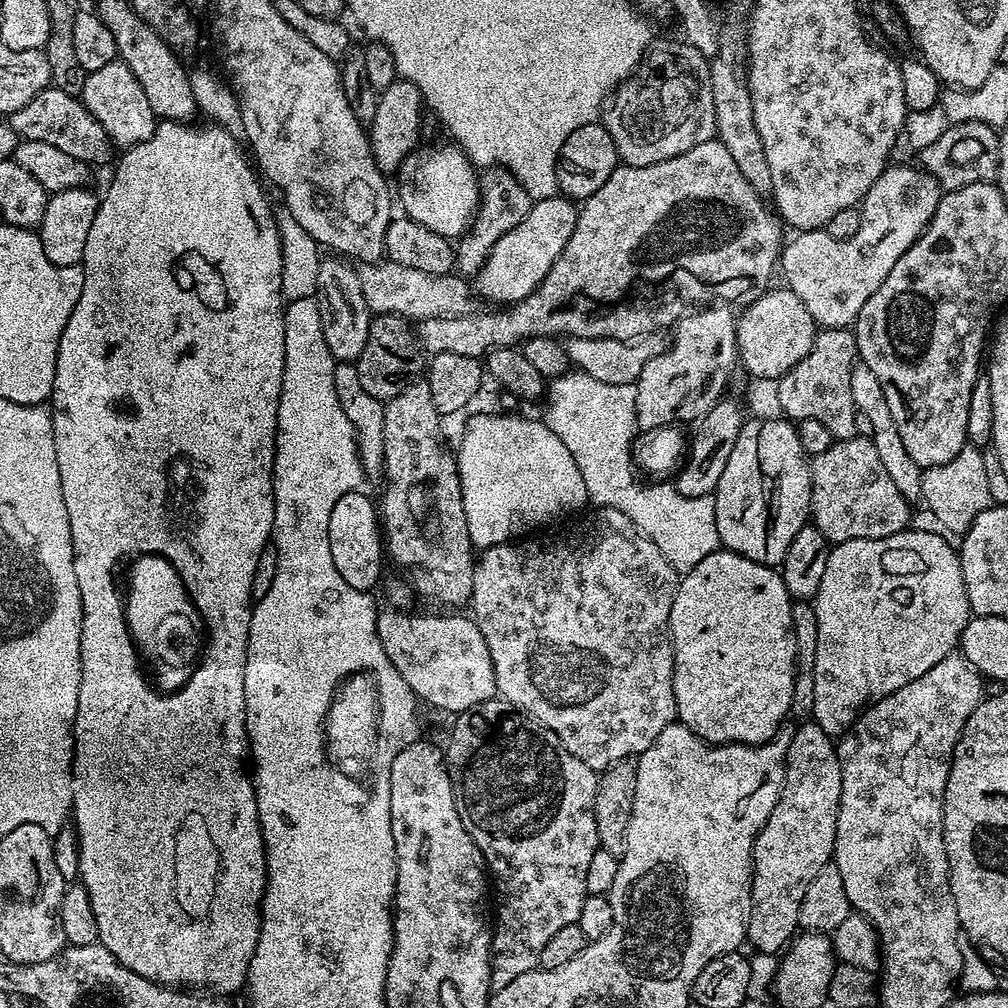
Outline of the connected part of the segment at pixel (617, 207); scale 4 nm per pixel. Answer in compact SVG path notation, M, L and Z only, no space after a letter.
M718 138L706 140L689 149L688 152L654 162L650 166L638 166L637 168L618 166L612 171L610 178L606 178L606 182L602 182L602 186L598 186L598 190L594 194L590 194L587 200L579 205L574 232L570 234L562 254L558 254L554 266L550 266L550 274L546 274L546 278L542 278L542 282L531 294L522 298L517 304L507 305L506 310L492 310L496 312L476 310L470 316L446 316L419 321L415 325L414 331L420 341L420 347L428 354L445 352L446 354L466 354L484 358L496 348L510 348L519 345L531 336L614 338L631 342L642 336L659 333L663 330L662 328L669 327L668 329L671 329L689 310L695 309L697 306L704 306L709 302L732 302L728 300L740 300L743 296L751 297L756 293L767 292L773 283L772 271L777 271L778 261L782 255L785 229L782 227L780 216L775 211L768 212L763 200L765 199L761 193L756 192L754 186L750 186L750 182L746 182L742 170L738 170L734 158L730 158L730 150L726 150L726 146Z

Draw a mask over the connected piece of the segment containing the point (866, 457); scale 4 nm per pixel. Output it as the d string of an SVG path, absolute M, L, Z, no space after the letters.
M857 434L849 440L838 440L817 456L811 457L812 510L811 523L833 545L854 538L886 538L909 527L908 501L894 484L871 439Z

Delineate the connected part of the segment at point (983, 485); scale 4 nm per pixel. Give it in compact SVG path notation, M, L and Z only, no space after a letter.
M965 445L950 462L943 463L942 466L925 469L922 478L923 503L926 502L943 531L948 530L957 536L962 536L981 510L993 505L990 486L987 485L984 455L975 445Z

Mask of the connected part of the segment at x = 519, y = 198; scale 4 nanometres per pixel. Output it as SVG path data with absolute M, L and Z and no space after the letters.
M496 166L493 172L479 173L480 198L474 213L474 219L469 223L468 231L459 237L456 249L456 268L464 274L475 274L486 262L490 250L494 248L494 242L506 234L506 230L514 230L526 214L530 214L534 203L534 197L526 194L526 190L514 178L514 174L500 166Z

